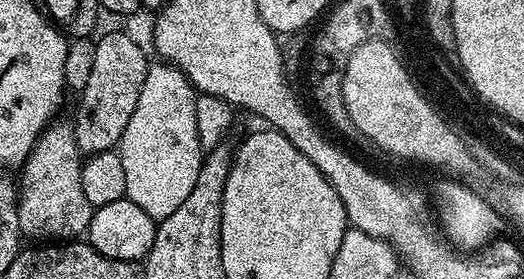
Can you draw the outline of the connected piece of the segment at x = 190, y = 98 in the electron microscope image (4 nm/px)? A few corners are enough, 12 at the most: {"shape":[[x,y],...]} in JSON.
{"shape":[[153,63],[119,140],[125,197],[157,222],[198,182],[197,95]]}

